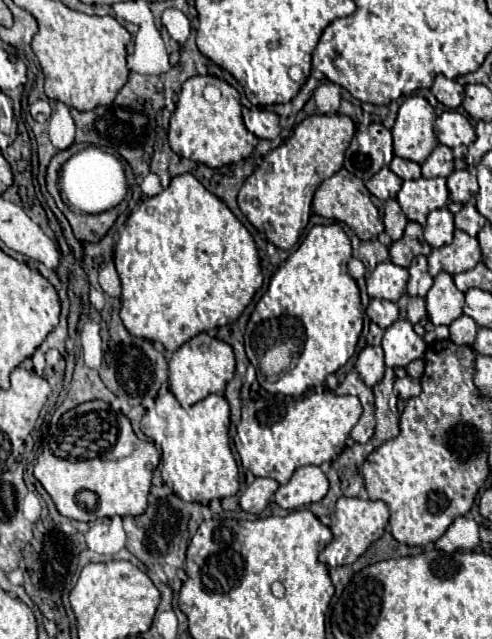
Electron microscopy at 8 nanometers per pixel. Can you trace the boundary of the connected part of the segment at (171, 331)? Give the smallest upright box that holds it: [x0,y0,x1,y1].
[114,174,262,352]

